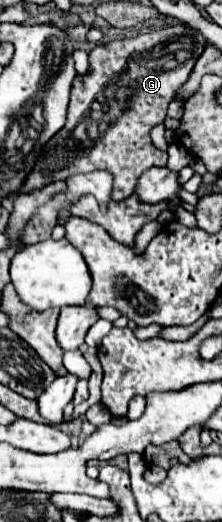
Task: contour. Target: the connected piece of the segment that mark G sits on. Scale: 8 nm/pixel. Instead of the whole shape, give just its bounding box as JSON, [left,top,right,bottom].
[22,24,206,200]

